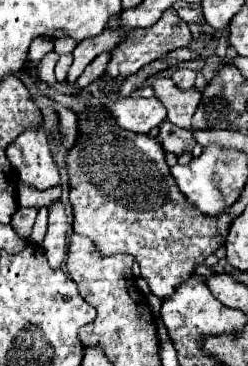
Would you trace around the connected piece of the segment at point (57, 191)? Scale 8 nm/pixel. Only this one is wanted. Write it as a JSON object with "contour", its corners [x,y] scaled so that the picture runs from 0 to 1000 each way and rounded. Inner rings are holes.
{"contour":[[[77,500],[77,511],[69,511],[69,552],[81,566],[198,566],[238,538],[246,538],[246,505],[198,511],[190,522],[157,522],[157,516],[109,511],[93,500]]]}

